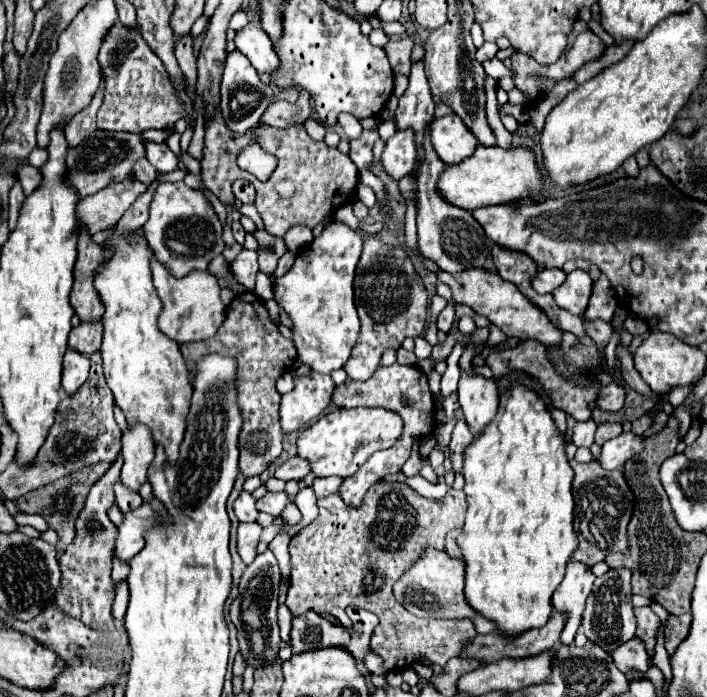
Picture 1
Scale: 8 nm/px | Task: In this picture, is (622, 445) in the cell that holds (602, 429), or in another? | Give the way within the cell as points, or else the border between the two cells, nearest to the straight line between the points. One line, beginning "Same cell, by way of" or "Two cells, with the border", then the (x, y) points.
Two cells, with the border (601, 446), (605, 444), (605, 442), (608, 442), (609, 440), (612, 440), (613, 438), (620, 436), (624, 431)

